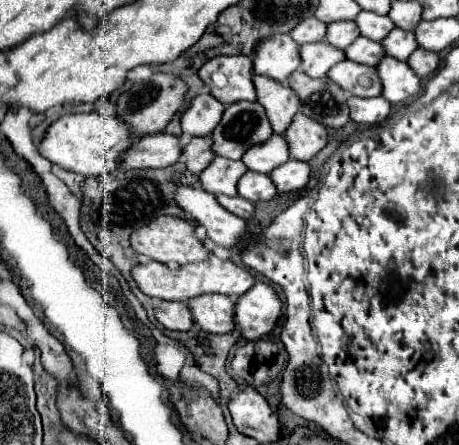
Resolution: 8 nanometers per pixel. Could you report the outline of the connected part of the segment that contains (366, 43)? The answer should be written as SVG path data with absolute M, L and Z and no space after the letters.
M357 37L347 49L345 49L345 57L349 61L361 63L361 65L375 65L379 63L379 59L383 59L383 47L381 43L375 43L371 39L365 37Z

